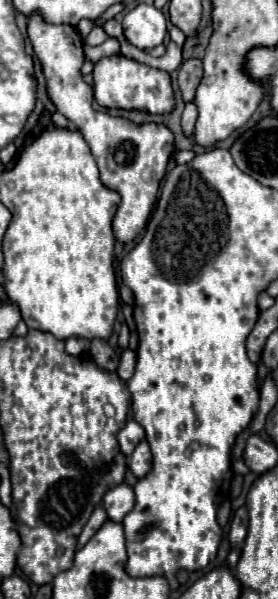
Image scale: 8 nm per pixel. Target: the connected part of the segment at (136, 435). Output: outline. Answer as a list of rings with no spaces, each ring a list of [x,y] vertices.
[[[130,420],[130,422],[118,432],[120,450],[122,450],[126,456],[132,454],[132,450],[136,448],[136,444],[138,444],[140,440],[144,440],[144,428],[142,428],[138,422],[134,422],[134,420]]]

